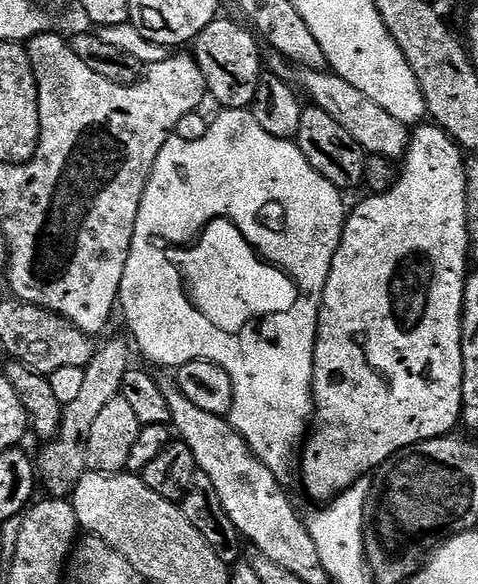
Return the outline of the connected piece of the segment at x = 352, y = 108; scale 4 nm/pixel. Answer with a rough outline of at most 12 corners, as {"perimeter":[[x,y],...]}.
{"perimeter":[[308,71],[315,108],[365,154],[400,159],[409,126],[333,71]]}

